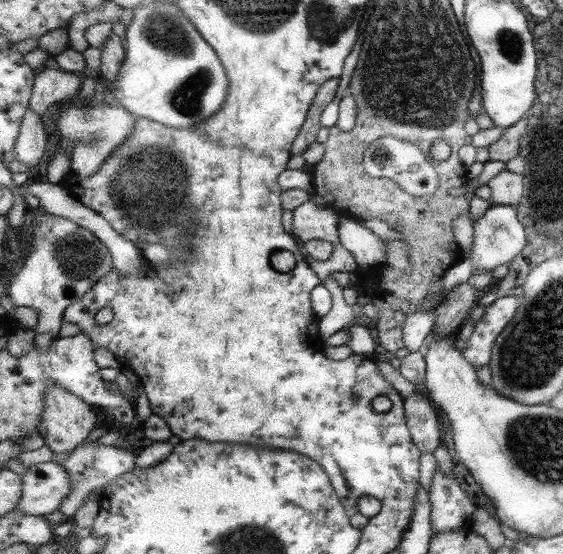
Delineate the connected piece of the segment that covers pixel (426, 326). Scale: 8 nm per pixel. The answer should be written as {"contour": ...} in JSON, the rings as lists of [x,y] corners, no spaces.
{"contour":[[[430,308],[408,315],[407,325],[405,325],[405,342],[410,353],[421,350],[428,343],[436,324],[436,313]]]}

